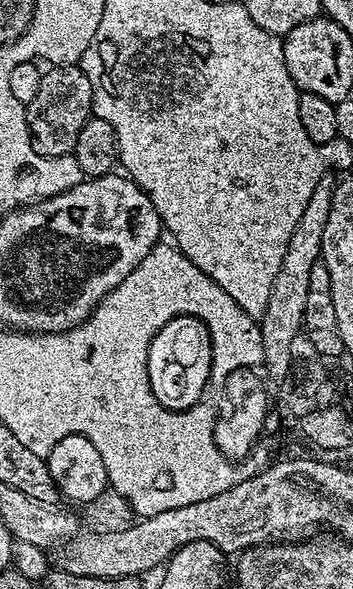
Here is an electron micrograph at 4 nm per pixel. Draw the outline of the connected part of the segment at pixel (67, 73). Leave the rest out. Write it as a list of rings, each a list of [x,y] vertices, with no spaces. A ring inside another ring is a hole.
[[[52,65],[44,71],[42,85],[34,101],[27,105],[28,132],[34,149],[53,159],[72,154],[82,125],[92,115],[92,86],[90,77],[78,65]]]

